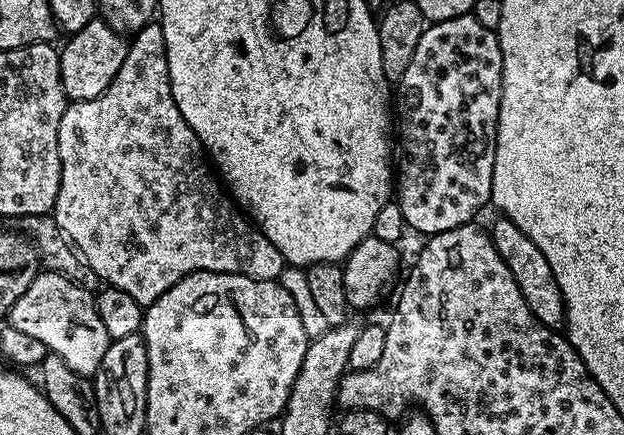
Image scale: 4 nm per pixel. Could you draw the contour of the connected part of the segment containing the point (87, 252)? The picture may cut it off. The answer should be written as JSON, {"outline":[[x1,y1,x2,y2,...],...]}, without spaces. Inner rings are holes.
{"outline":[[152,22,134,33,133,39,127,46,125,62,121,62,121,70,117,78,113,78,106,92,92,100,76,100,68,103,57,134,57,150,61,158,61,182,53,209,57,226,71,242,75,252,96,272,104,285,125,290,125,294,137,298,139,304,146,306,153,303,157,298,161,298,161,294,165,294,165,290,169,290,181,278,194,272,232,272,254,280,278,280,283,272,285,267,283,255,279,253,277,246,273,246,273,242,269,242,269,238,265,238,265,234,240,211,236,201,225,191,224,185,217,179,204,153,203,143,197,138,189,122,185,122,181,110,177,110,177,102,173,98,173,90,169,82,169,62,162,23]]}

